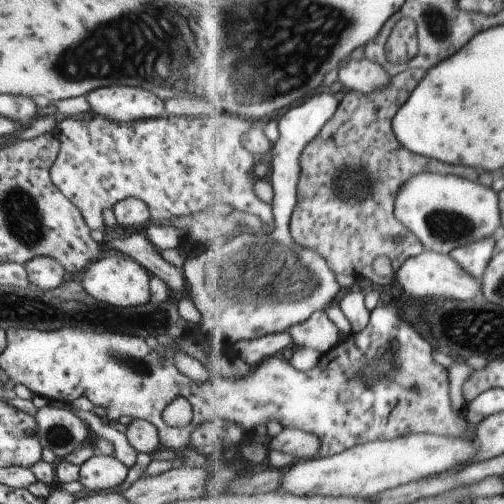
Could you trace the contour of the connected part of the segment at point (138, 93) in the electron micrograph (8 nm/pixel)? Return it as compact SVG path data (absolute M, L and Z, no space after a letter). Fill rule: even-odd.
M108 86L97 88L85 97L93 113L118 123L168 116L164 100L144 88Z

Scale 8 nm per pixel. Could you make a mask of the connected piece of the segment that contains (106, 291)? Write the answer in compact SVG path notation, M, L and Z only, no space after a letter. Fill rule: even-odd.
M108 254L98 262L90 264L82 272L81 286L98 301L112 306L131 307L150 302L150 277L147 270L126 254Z

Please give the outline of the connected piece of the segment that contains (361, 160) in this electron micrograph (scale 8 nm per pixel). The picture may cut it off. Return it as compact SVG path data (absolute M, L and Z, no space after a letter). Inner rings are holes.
M413 68L392 77L392 82L386 88L376 90L374 94L346 90L346 96L334 118L326 124L322 134L308 144L302 154L303 172L299 184L298 206L294 212L295 216L291 218L292 234L298 244L322 254L337 273L365 276L373 285L379 287L396 284L404 264L426 250L426 246L412 229L396 218L396 200L402 186L414 176L426 172L428 164L424 155L413 153L400 142L394 128L396 116L408 104L426 76L428 70ZM384 256L388 257L393 268L392 274L388 276L378 274L376 268L376 264L380 264Z

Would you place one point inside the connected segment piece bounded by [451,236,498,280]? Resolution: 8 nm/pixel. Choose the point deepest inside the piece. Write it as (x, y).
(476, 257)

